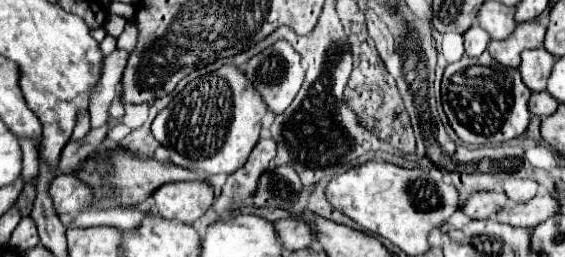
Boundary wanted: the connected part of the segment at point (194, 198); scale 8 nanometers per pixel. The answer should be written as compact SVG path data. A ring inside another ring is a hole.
M181 181L159 187L151 199L161 217L193 225L213 205L215 191L201 181Z

